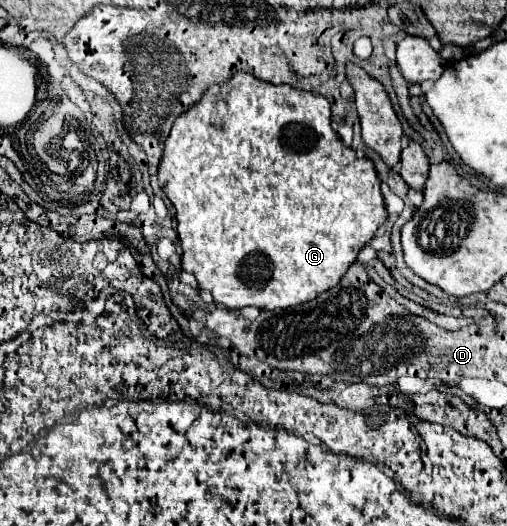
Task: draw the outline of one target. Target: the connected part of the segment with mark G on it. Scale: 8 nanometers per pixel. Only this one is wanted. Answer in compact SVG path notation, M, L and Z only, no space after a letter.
M236 73L224 85L212 85L188 113L176 119L170 131L170 137L166 139L166 149L160 163L158 181L166 197L176 207L178 239L184 249L182 269L196 275L200 291L210 291L216 303L224 307L232 307L232 309L242 309L246 305L254 305L260 309L280 309L280 307L292 307L292 305L316 299L316 295L340 283L340 279L344 277L344 271L348 271L348 267L356 261L362 247L374 237L378 227L388 217L384 209L384 197L380 193L380 179L376 175L374 163L368 157L360 159L354 149L346 147L342 139L338 139L338 133L330 125L328 99L322 97L320 93L306 93L288 85L272 85L248 73Z

